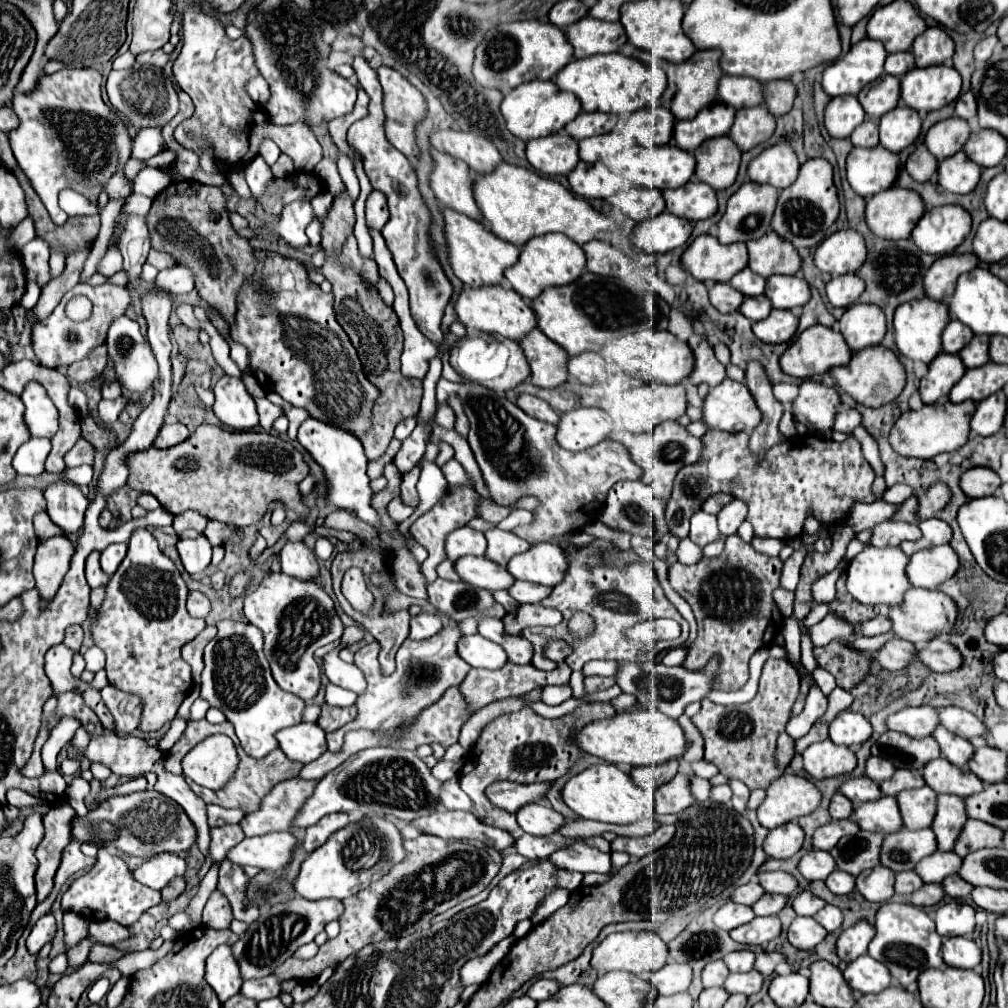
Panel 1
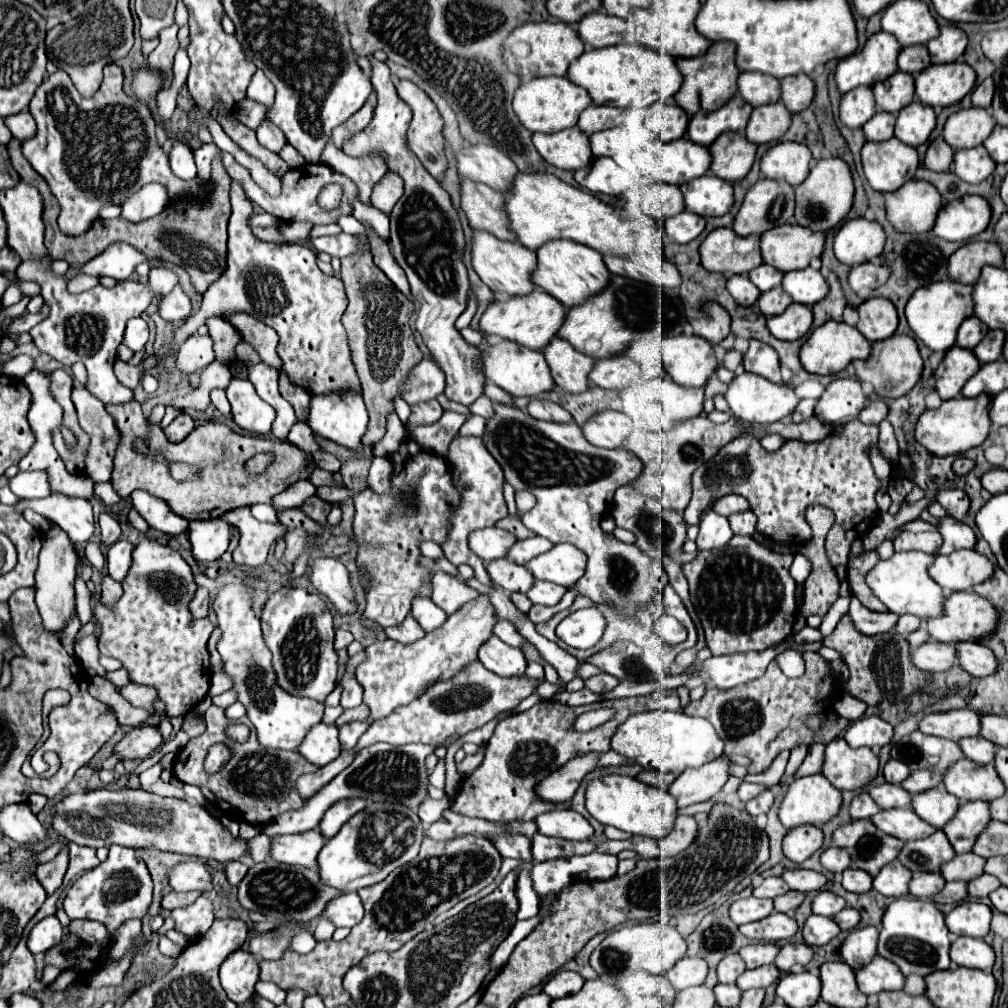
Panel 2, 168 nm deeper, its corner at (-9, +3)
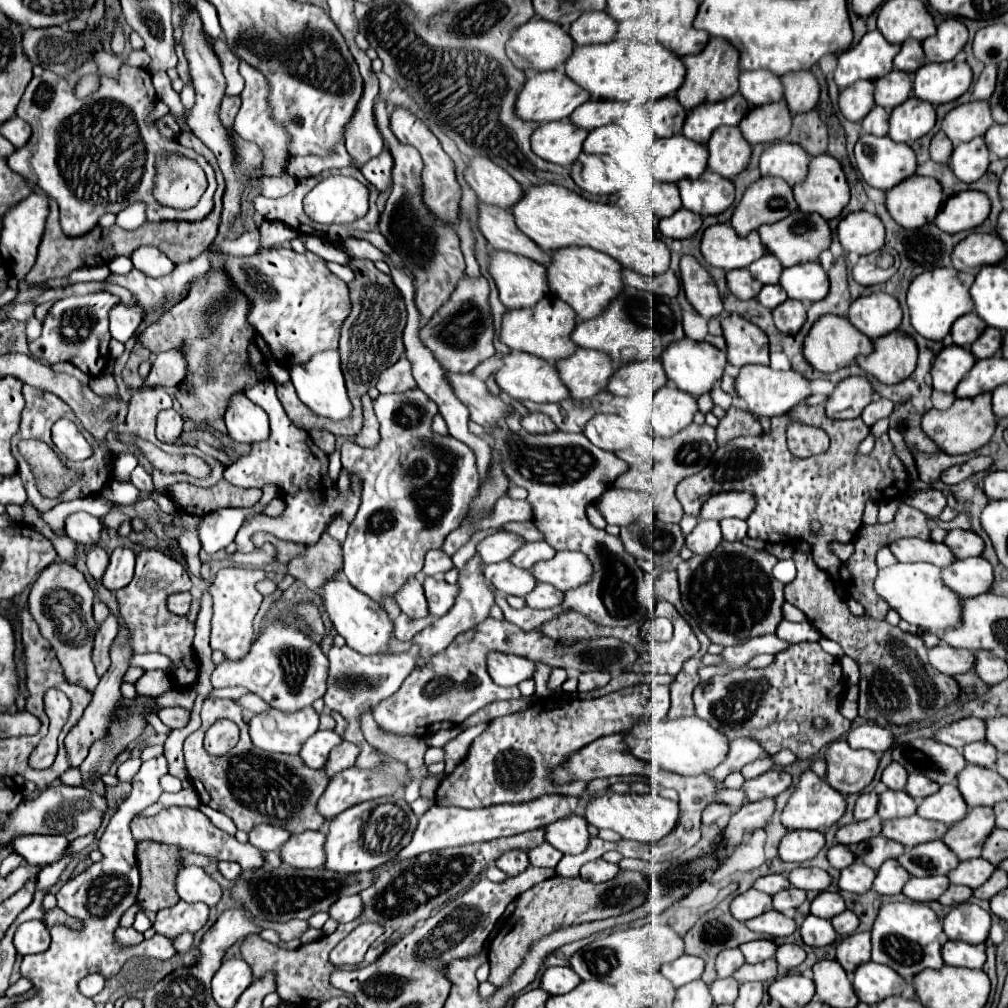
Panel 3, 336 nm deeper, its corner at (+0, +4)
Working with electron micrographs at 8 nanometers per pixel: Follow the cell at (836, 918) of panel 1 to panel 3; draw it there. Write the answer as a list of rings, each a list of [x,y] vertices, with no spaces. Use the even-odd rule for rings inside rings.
[[[845,910],[843,914],[837,914],[837,916],[831,920],[831,924],[833,924],[833,928],[835,928],[837,934],[849,936],[849,934],[853,934],[853,932],[857,930],[859,918],[857,918],[851,910]]]

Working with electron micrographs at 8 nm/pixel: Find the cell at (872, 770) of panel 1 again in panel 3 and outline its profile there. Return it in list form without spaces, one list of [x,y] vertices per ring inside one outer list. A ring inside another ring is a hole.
[[[891,762],[885,770],[883,770],[883,784],[889,788],[889,790],[903,790],[905,784],[907,784],[907,770],[903,766],[899,766],[897,762]]]

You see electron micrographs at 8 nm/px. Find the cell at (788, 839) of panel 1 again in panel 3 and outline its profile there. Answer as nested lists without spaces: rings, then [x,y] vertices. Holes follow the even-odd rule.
[[[791,830],[779,844],[779,856],[783,862],[807,862],[819,854],[825,846],[825,836],[811,830]]]

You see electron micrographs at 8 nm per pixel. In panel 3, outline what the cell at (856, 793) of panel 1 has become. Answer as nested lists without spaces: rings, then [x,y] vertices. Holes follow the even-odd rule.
[[[895,790],[881,792],[881,798],[879,798],[879,816],[883,820],[913,816],[915,812],[917,812],[917,802],[907,792],[903,792],[903,790],[901,792],[895,792]]]

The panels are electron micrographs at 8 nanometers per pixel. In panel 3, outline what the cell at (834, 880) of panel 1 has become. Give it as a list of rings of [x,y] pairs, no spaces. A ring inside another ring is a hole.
[[[855,862],[847,868],[841,870],[841,878],[839,878],[839,888],[853,892],[853,894],[865,894],[873,888],[873,880],[875,880],[875,870],[871,870],[869,866],[865,866],[863,862]]]

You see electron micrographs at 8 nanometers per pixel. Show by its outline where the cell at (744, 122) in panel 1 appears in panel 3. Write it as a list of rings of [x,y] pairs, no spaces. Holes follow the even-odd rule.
[[[779,100],[751,108],[739,128],[749,144],[767,144],[783,140],[791,130],[791,112],[787,108],[787,102]]]

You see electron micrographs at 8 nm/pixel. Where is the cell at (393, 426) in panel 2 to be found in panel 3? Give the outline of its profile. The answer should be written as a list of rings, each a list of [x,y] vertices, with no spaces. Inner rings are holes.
[[[365,394],[361,396],[361,404],[363,404],[363,428],[361,434],[355,436],[355,442],[359,446],[375,446],[379,442],[379,422],[373,414],[373,406],[371,406],[371,398]]]

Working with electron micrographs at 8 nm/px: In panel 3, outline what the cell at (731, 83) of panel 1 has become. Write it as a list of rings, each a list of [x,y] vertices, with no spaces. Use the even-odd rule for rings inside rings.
[[[767,70],[741,72],[739,92],[743,94],[743,98],[747,98],[751,106],[763,106],[783,98],[783,84],[781,78],[775,78],[775,74]]]

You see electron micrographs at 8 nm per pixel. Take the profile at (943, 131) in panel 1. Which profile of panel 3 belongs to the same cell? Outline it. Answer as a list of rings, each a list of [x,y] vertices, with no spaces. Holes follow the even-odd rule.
[[[973,100],[953,108],[945,116],[941,128],[953,144],[961,144],[973,140],[975,136],[983,136],[991,124],[995,124],[995,120],[991,116],[989,100]]]

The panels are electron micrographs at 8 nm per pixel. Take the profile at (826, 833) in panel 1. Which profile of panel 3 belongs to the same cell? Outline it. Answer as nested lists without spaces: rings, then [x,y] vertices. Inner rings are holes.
[[[873,816],[863,822],[853,822],[853,824],[847,824],[837,830],[837,842],[847,844],[847,846],[859,844],[859,842],[869,840],[873,836],[879,836],[881,828],[883,828],[883,820],[879,816]]]

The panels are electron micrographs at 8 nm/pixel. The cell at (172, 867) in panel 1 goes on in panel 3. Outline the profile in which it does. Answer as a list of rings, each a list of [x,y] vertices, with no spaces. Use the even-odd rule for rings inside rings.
[[[185,866],[177,876],[177,894],[185,902],[203,902],[213,908],[221,900],[221,886],[199,866]]]

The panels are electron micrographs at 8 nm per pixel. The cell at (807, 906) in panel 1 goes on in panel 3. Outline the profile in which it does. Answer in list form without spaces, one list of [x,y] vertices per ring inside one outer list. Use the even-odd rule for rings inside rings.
[[[819,892],[817,898],[811,902],[811,914],[817,918],[831,920],[833,916],[845,912],[845,900],[837,892]]]

